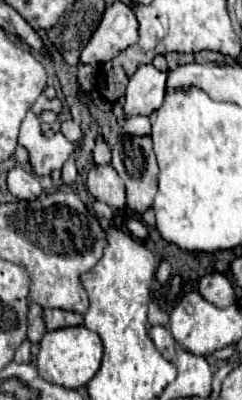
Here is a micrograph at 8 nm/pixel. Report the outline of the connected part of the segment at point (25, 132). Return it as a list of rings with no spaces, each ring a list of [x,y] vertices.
[[[29,111],[21,124],[19,145],[29,151],[29,163],[35,175],[49,175],[61,169],[69,155],[75,151],[75,143],[69,143],[61,131],[51,139],[41,133],[38,117]]]

